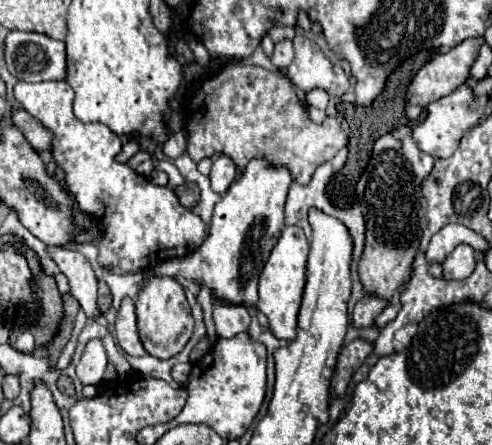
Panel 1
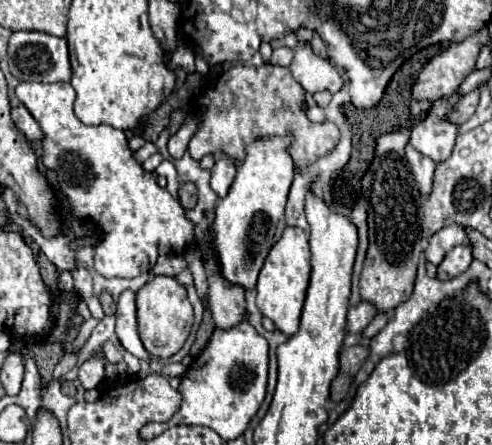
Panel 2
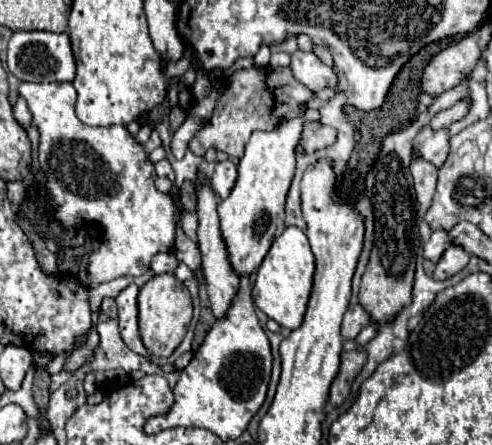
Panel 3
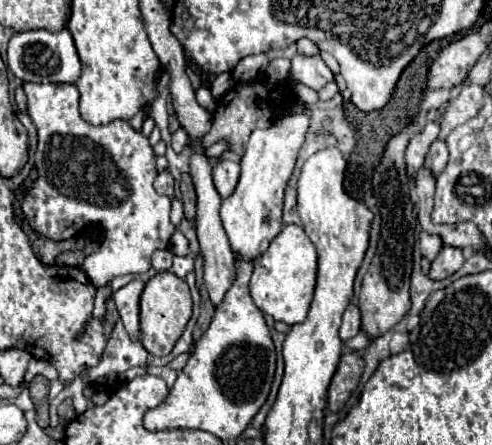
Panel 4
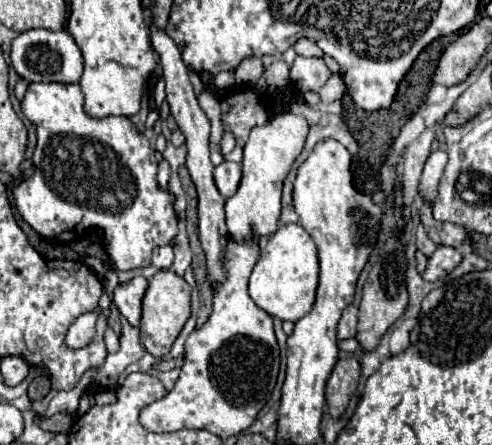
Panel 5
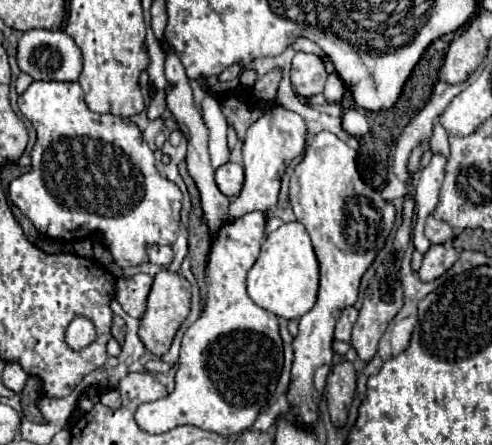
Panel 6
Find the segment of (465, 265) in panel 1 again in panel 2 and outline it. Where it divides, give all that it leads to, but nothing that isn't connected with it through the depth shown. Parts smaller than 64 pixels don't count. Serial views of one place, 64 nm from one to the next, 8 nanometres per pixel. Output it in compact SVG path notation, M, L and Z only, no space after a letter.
M460 244L460 246L452 248L444 256L444 260L438 264L436 278L438 280L452 280L458 274L462 274L470 266L470 262L472 262L472 250L468 246L464 246L464 244Z

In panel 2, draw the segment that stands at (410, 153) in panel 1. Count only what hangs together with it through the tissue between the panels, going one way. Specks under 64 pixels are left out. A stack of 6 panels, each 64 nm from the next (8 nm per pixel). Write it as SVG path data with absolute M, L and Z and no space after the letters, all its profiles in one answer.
M412 144L406 146L406 158L410 162L410 170L416 178L416 184L418 184L418 190L422 194L422 198L426 198L430 192L432 192L432 180L434 180L434 170L436 170L436 164L422 156L420 152L416 152L412 148Z

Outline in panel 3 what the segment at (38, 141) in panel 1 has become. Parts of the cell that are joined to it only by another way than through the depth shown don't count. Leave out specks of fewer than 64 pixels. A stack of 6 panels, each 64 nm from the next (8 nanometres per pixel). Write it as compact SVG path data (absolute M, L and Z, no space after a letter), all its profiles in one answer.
M18 96L18 102L14 104L14 116L16 116L16 120L18 120L22 126L32 124L32 114L30 114L30 110L28 110L28 106L26 106L26 100L24 100L22 96Z

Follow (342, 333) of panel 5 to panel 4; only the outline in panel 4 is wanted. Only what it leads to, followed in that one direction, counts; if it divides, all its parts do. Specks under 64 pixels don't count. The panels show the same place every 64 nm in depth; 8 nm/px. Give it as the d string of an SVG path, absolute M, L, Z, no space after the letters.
M350 304L344 312L344 318L342 318L342 326L340 326L340 338L342 340L348 340L352 336L356 336L360 332L360 310L358 306Z

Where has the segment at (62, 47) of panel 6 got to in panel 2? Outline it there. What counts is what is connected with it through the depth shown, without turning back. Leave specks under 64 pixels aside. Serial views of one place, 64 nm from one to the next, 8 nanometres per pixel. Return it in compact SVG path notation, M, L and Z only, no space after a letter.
M14 32L8 42L10 72L24 82L66 82L72 76L66 38L46 32Z

